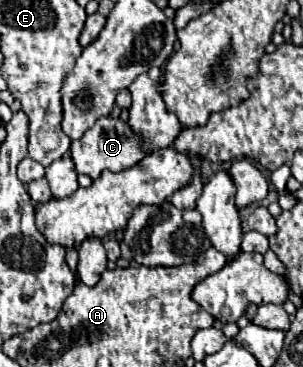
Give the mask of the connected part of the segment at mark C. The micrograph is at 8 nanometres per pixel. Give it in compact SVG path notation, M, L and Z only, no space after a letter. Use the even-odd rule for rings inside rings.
M114 117L98 119L98 123L94 123L94 127L90 127L82 135L82 139L72 141L70 153L72 153L72 159L76 163L76 171L90 175L92 179L98 179L104 169L122 171L122 169L134 167L136 163L140 163L148 155L148 151L144 151L142 135L138 135L126 121L114 119Z

